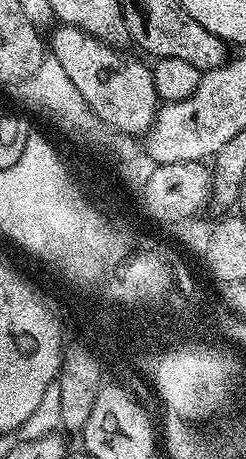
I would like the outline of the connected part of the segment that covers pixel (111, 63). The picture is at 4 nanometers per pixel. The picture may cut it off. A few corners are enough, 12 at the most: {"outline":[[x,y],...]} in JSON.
{"outline":[[61,23],[50,56],[103,125],[143,137],[152,69]]}

